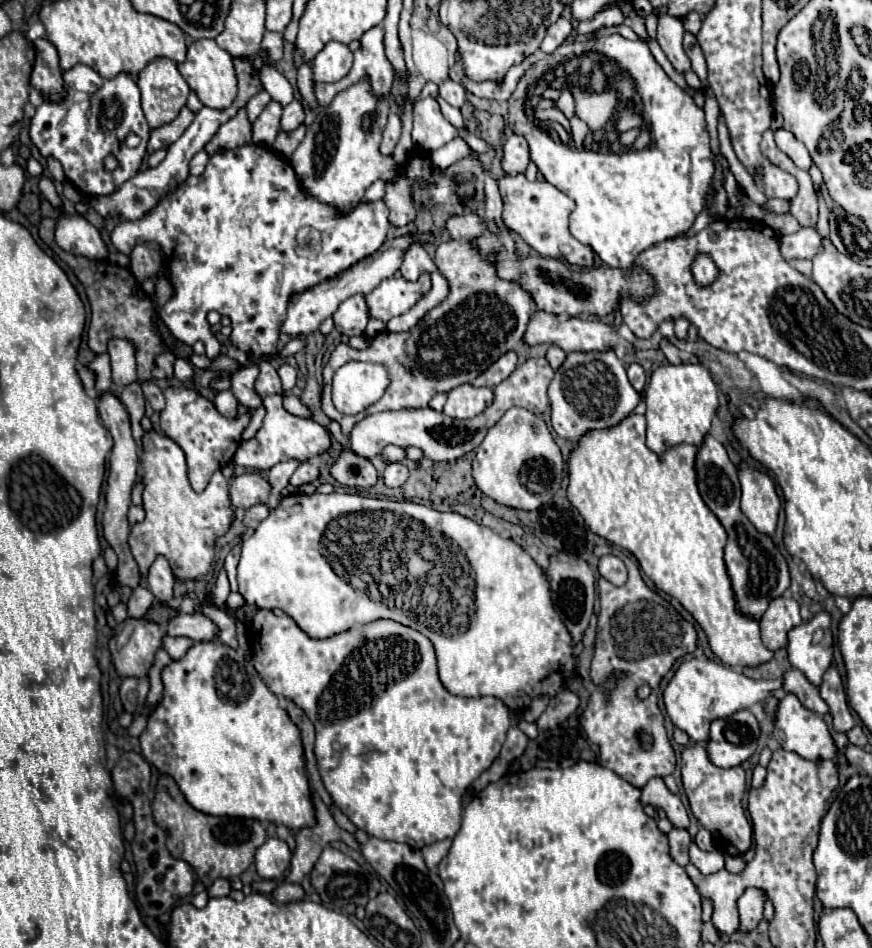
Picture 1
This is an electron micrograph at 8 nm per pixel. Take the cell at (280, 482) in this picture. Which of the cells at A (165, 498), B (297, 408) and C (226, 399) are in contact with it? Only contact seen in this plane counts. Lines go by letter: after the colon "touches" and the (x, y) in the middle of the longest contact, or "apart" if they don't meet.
A: apart
B: apart
C: apart

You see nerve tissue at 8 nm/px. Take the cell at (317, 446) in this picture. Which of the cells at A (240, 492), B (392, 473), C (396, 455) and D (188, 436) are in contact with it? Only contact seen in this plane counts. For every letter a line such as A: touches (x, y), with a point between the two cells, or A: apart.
A: touches (255, 470)
B: apart
C: apart
D: touches (235, 451)

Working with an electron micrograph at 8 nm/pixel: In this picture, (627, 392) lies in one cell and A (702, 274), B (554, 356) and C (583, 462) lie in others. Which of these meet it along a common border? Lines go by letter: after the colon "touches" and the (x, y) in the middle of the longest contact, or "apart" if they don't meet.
A: apart
B: touches (562, 363)
C: touches (603, 428)

